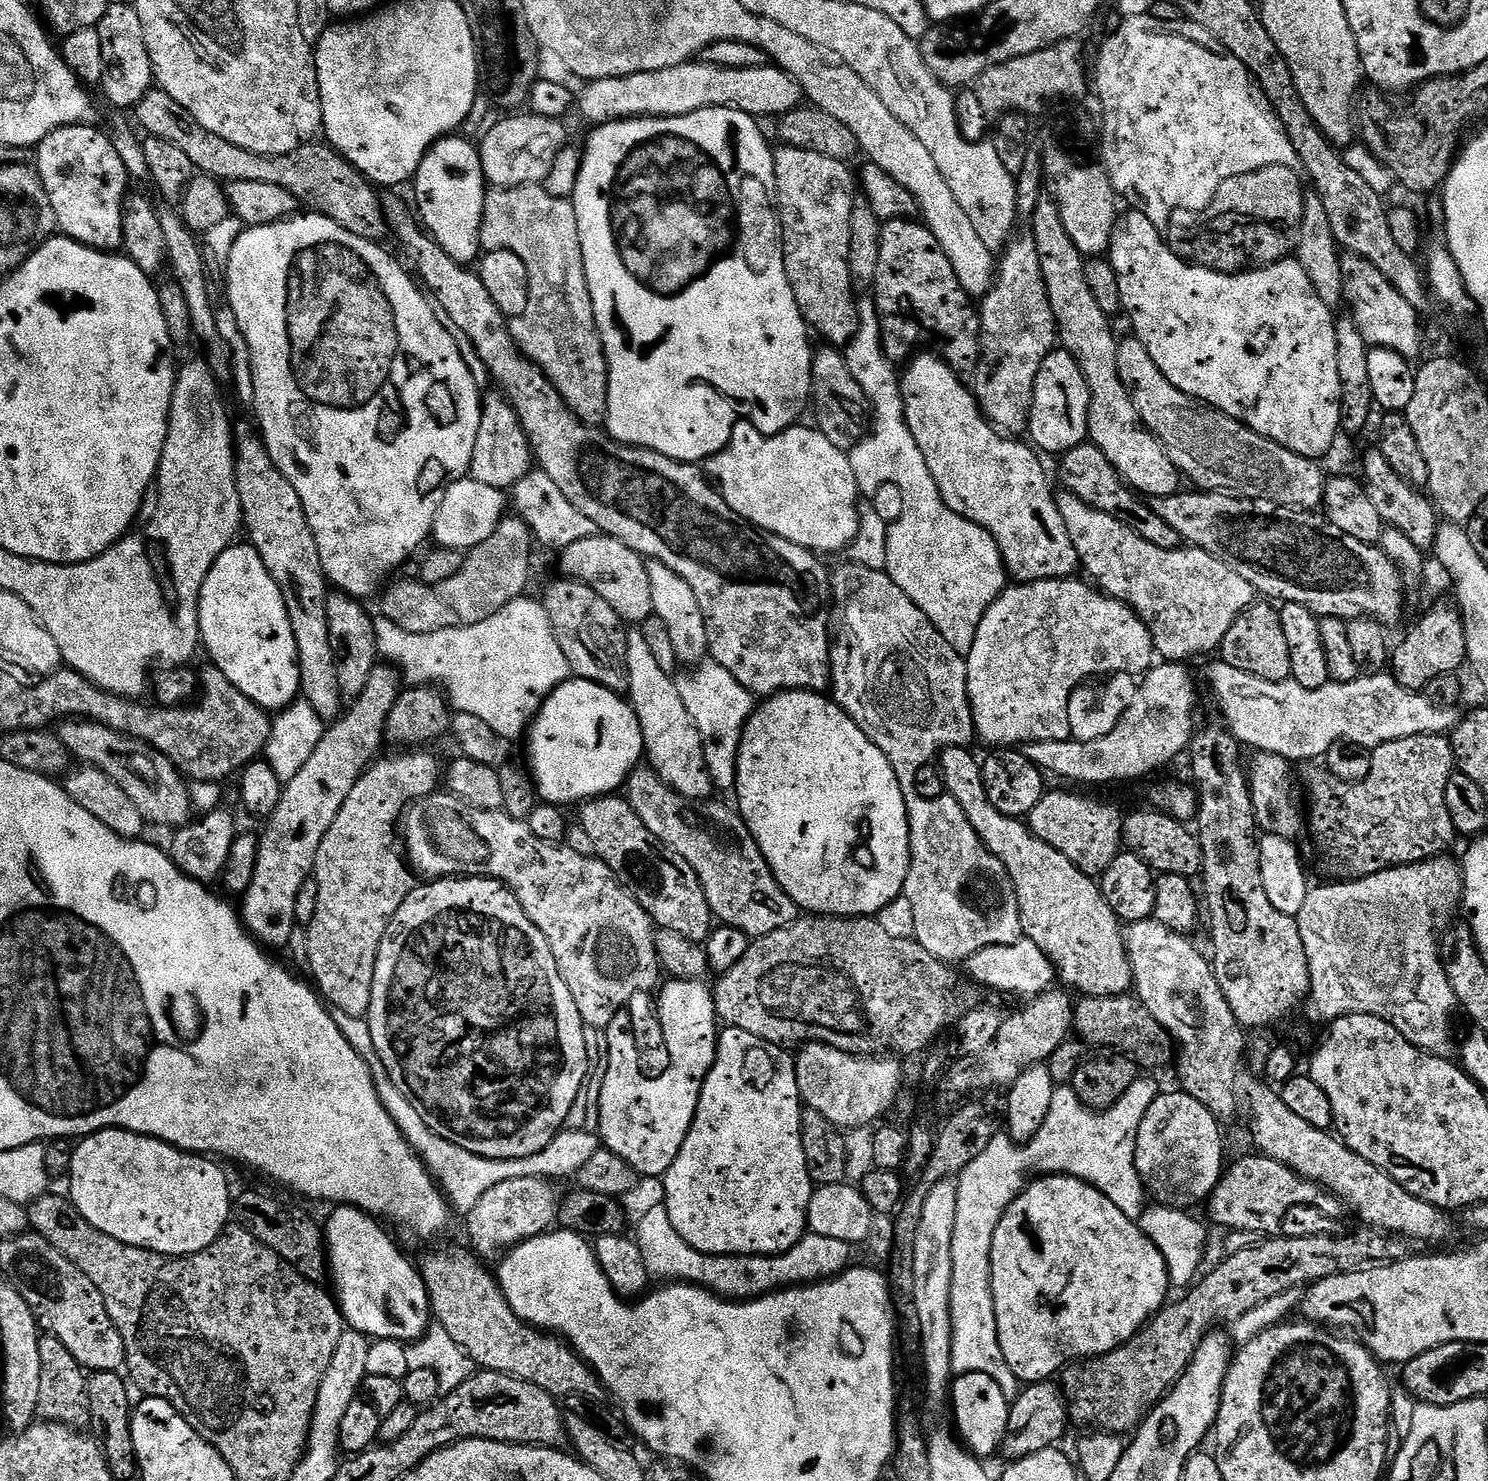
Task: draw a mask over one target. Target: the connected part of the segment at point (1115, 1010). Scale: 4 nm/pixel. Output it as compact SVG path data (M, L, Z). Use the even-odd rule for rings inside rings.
M1135 995L1089 996L1081 1001L1074 1008L1074 1032L1085 1045L1093 1044L1096 1050L1111 1050L1129 1056L1141 1069L1164 1068L1173 1063L1174 1041L1171 1034Z

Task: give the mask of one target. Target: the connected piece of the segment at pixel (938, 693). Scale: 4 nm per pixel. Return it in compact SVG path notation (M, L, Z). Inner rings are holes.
M849 562L845 563L844 566L845 568L840 573L835 573L834 576L835 599L839 603L841 600L844 605L840 608L840 616L838 612L838 627L835 629L832 642L832 683L830 692L836 703L844 709L844 713L864 731L866 738L870 738L870 742L874 742L874 746L878 746L878 750L882 750L882 754L886 754L886 758L892 763L892 769L898 778L898 786L902 790L903 798L906 799L908 825L911 828L911 866L907 872L902 894L913 903L916 930L914 938L922 945L924 950L929 950L930 954L944 963L951 964L966 962L978 950L986 949L988 946L1013 945L1014 942L1023 939L1024 935L1021 930L1021 914L1017 892L1014 890L1013 880L1010 878L1004 863L990 853L989 848L978 836L977 830L970 824L965 810L958 805L954 797L946 794L938 799L924 798L918 793L916 786L918 770L922 770L922 766L933 763L938 754L943 752L945 748L968 748L971 745L971 740L975 741L977 739L976 722L972 716L972 702L968 693L968 661L962 653L950 646L950 642L946 642L946 638L942 638L942 634L932 625L930 618L926 618L926 614L922 614L922 610L918 610L918 606L914 606L914 602L910 602L910 598L906 598L906 594L902 594L902 590L898 590L898 586L889 578L887 571L867 569L866 566Z

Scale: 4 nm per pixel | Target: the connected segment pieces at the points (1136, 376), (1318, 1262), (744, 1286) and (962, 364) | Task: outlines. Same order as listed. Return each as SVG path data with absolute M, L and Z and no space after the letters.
M1135 338L1121 339L1118 343L1118 374L1132 394L1132 401L1138 410L1145 426L1160 440L1166 454L1174 462L1174 466L1185 477L1193 480L1195 487L1210 492L1227 492L1233 496L1245 496L1247 500L1269 500L1271 504L1279 504L1282 508L1294 508L1302 512L1319 509L1324 502L1324 486L1326 475L1319 468L1315 459L1299 456L1283 448L1278 442L1250 430L1242 422L1222 414L1209 404L1203 404L1190 394L1182 394L1158 366L1154 366L1154 358L1146 354L1146 346Z
M1375 1230L1360 1231L1364 1232L1356 1232L1353 1236L1287 1236L1284 1234L1279 1238L1261 1239L1261 1244L1256 1244L1253 1248L1238 1249L1233 1256L1226 1257L1213 1272L1205 1271L1199 1277L1198 1283L1189 1287L1181 1295L1185 1295L1181 1300L1174 1301L1173 1299L1165 1303L1164 1307L1140 1329L1139 1334L1133 1340L1127 1340L1121 1348L1116 1348L1113 1352L1106 1353L1105 1356L1094 1356L1083 1362L1073 1362L1063 1369L1062 1387L1064 1402L1068 1405L1069 1421L1073 1425L1081 1424L1084 1430L1113 1434L1135 1433L1136 1429L1143 1424L1144 1417L1172 1391L1175 1384L1182 1378L1198 1346L1217 1326L1231 1326L1235 1320L1242 1318L1242 1314L1250 1314L1250 1310L1262 1306L1262 1302L1283 1292L1311 1286L1322 1278L1367 1270L1383 1263L1395 1264L1397 1260L1408 1259L1409 1241Z
M664 1205L655 1207L640 1224L635 1225L634 1239L638 1250L642 1250L642 1259L646 1262L649 1277L656 1279L657 1276L660 1282L694 1284L698 1288L707 1288L709 1292L733 1302L755 1300L757 1296L767 1296L770 1292L783 1290L789 1286L803 1286L838 1276L853 1263L852 1252L854 1252L851 1244L808 1232L793 1248L779 1252L776 1256L711 1256L694 1250L694 1246L690 1246L690 1242L686 1242L686 1238L682 1238L682 1234L674 1230L674 1222L670 1222L670 1214Z
M909 218L884 224L882 254L874 285L877 296L874 305L880 313L884 353L889 360L901 362L923 349L920 348L923 344L948 343L948 365L957 376L971 377L980 364L981 313L958 280L938 238L934 238L927 223L916 222Z

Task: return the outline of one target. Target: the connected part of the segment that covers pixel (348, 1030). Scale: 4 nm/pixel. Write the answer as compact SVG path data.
M333 1011L332 1017L334 1022L338 1022L338 1030L346 1034L350 1046L354 1046L354 1050L362 1054L366 1066L370 1066L370 1074L376 1083L378 1098L382 1098L382 1104L386 1106L390 1118L394 1118L398 1130L408 1139L410 1147L416 1151L416 1155L423 1160L428 1171L432 1173L433 1180L440 1185L449 1205L455 1211L457 1208L460 1214L467 1214L470 1210L474 1210L474 1206L478 1206L478 1200L488 1190L498 1186L498 1182L510 1182L510 1178L542 1177L559 1180L558 1178L564 1176L575 1176L584 1165L590 1162L594 1154L601 1151L602 1142L593 1131L565 1129L558 1132L547 1147L538 1154L526 1158L491 1160L482 1158L478 1154L470 1154L470 1150L462 1150L462 1146L454 1146L454 1142L446 1142L446 1138L434 1134L434 1130L430 1130L430 1126L426 1126L426 1121L418 1115L418 1110L414 1110L414 1106L406 1102L406 1094L402 1094L402 1090L398 1090L398 1086L390 1082L386 1074L386 1066L382 1066L382 1058L378 1058L378 1046L374 1046L374 1037L370 1034L370 1026L365 1017L351 1016L338 1011Z

